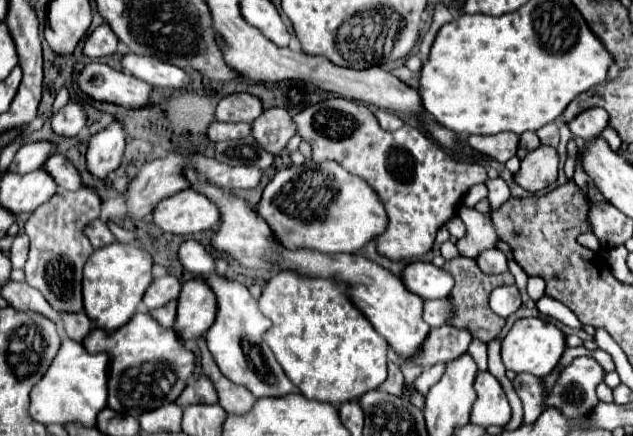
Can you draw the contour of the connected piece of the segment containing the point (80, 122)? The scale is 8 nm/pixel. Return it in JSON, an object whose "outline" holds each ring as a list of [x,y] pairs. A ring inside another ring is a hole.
{"outline":[[[70,101],[64,107],[64,113],[52,117],[52,131],[62,137],[76,137],[86,127],[86,111],[76,103]]]}

